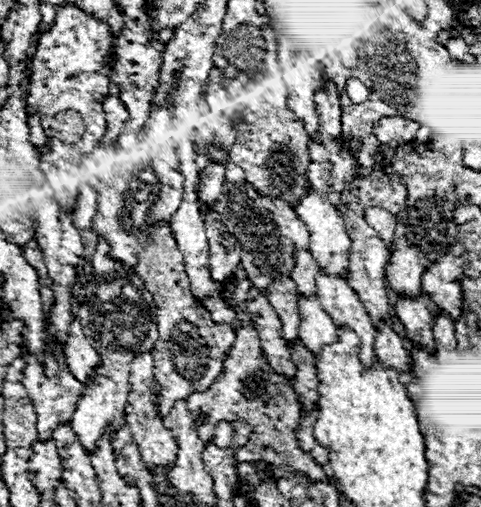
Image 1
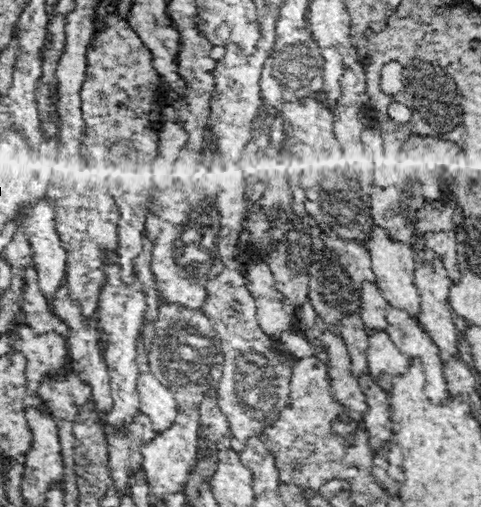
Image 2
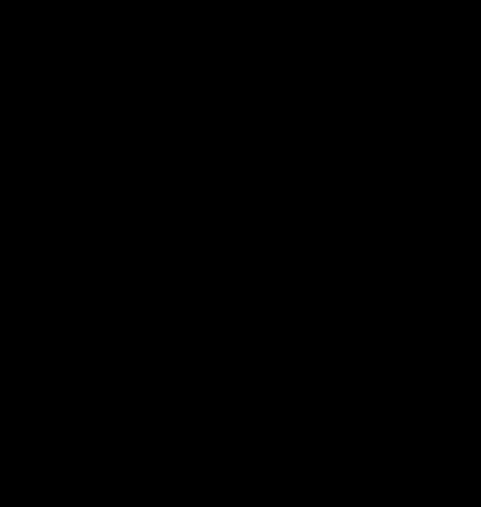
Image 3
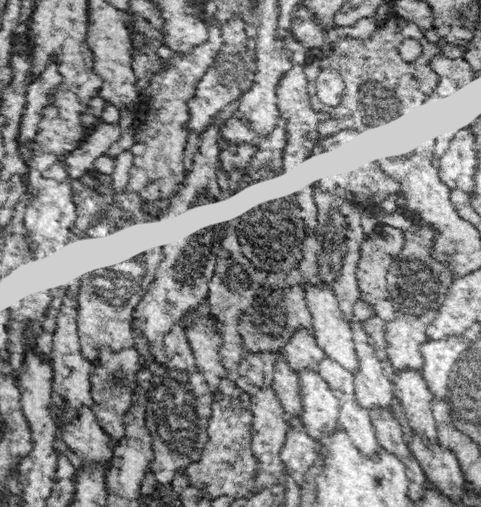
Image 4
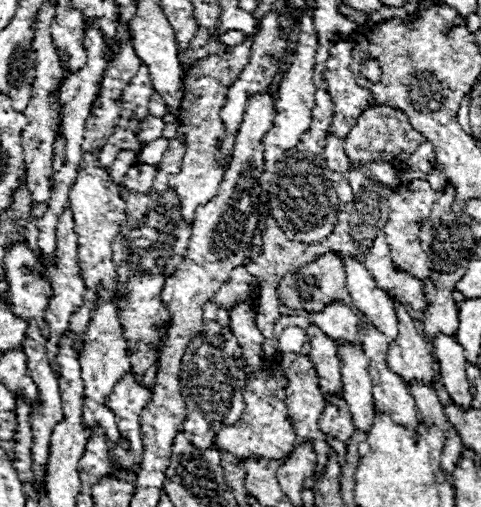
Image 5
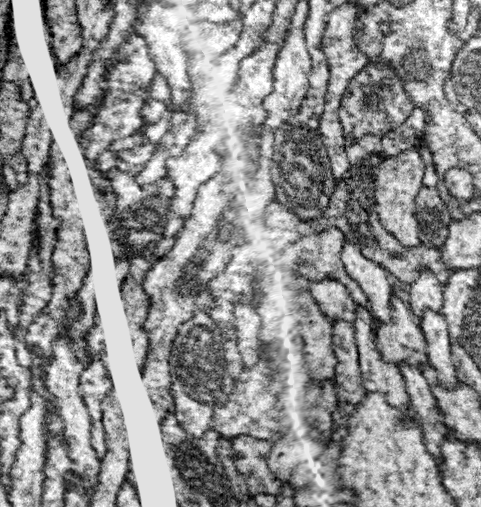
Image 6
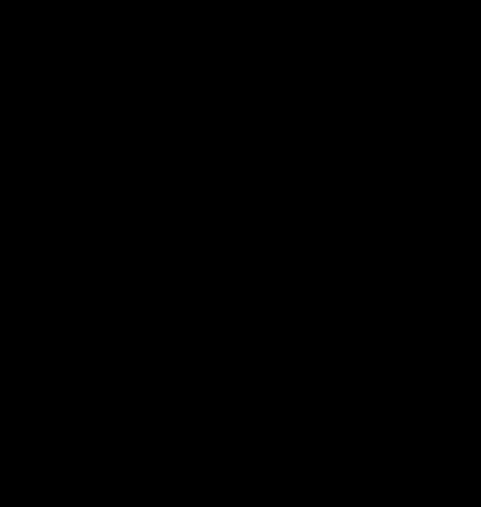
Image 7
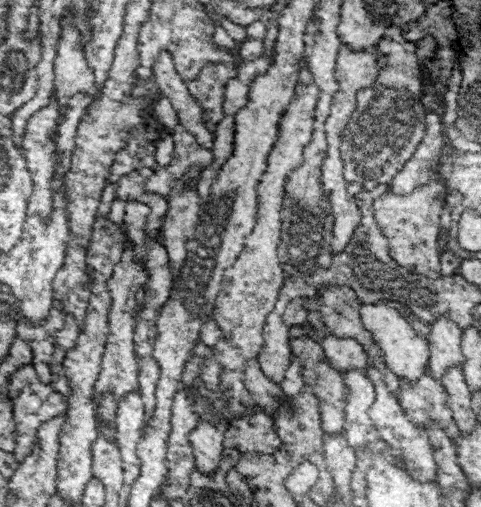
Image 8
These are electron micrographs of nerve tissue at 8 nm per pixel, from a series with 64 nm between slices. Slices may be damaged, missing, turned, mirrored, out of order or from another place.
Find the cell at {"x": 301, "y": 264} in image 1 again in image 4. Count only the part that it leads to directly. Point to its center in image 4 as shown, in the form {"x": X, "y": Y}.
{"x": 302, "y": 352}

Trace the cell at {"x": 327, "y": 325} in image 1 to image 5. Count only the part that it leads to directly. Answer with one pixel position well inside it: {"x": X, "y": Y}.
{"x": 357, "y": 384}

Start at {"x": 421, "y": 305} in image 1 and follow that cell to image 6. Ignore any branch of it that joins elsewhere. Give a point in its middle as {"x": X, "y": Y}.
{"x": 435, "y": 329}

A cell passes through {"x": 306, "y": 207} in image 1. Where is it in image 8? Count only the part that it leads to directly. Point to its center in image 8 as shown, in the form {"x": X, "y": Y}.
{"x": 407, "y": 354}

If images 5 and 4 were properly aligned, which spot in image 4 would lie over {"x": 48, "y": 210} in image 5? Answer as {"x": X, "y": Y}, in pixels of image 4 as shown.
{"x": 0, "y": 212}

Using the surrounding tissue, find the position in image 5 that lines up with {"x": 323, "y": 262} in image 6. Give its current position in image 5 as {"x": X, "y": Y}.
{"x": 327, "y": 296}

